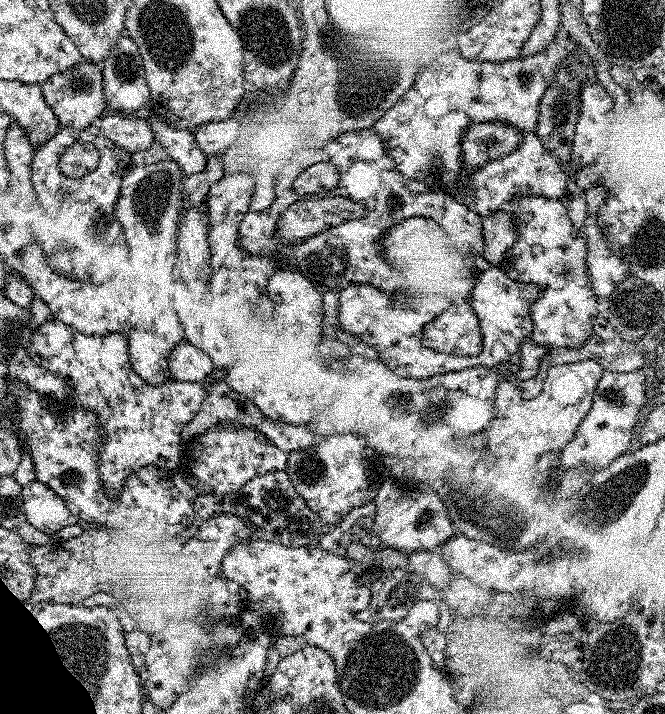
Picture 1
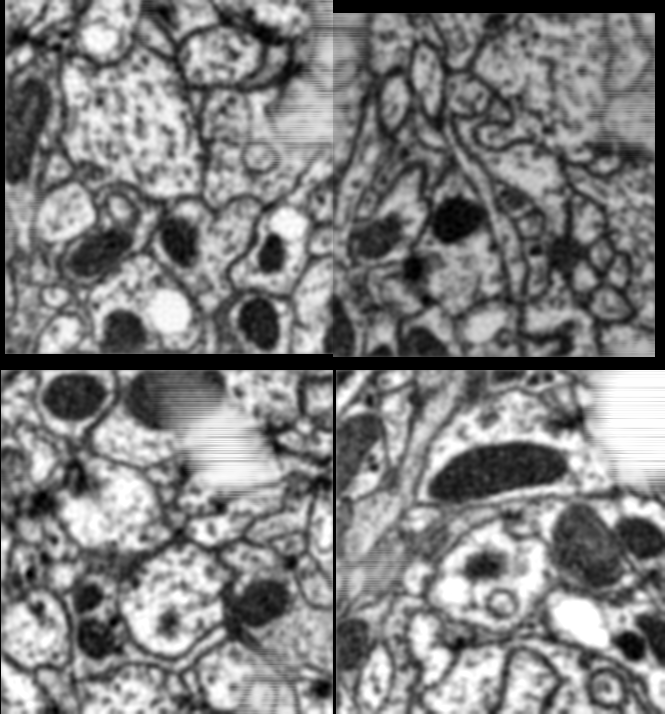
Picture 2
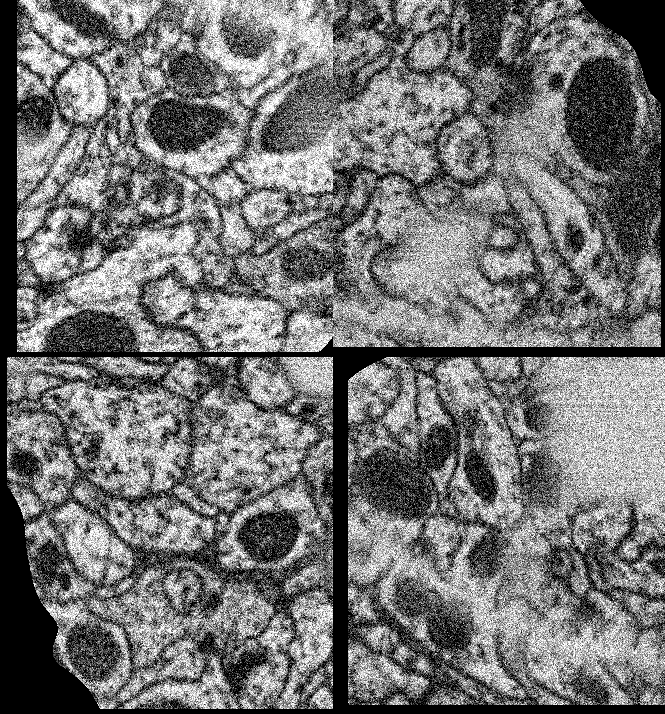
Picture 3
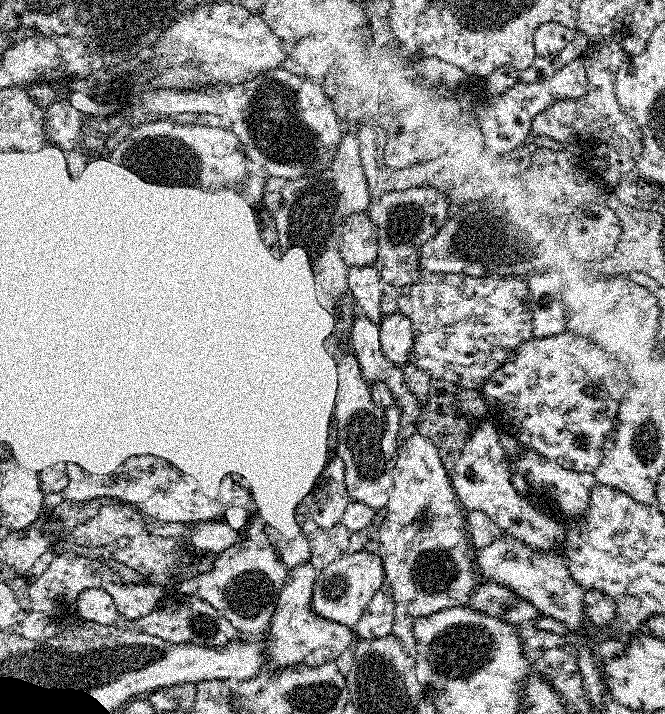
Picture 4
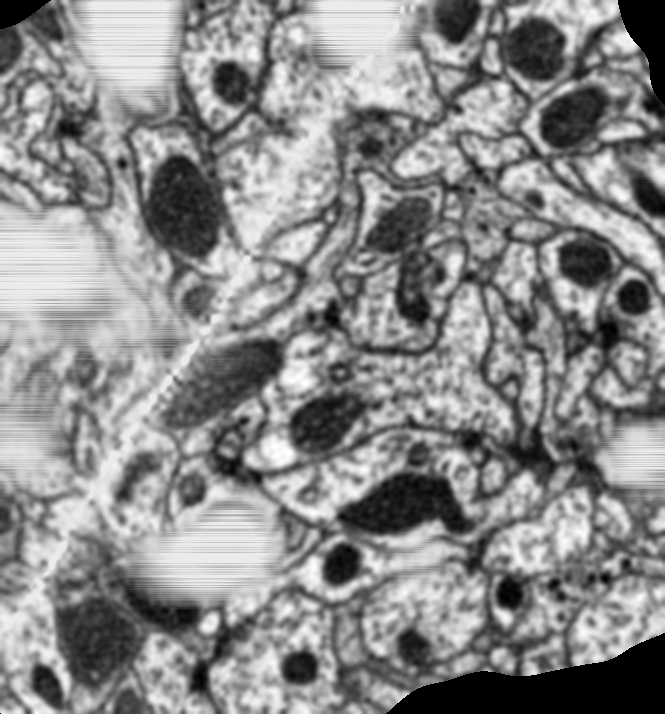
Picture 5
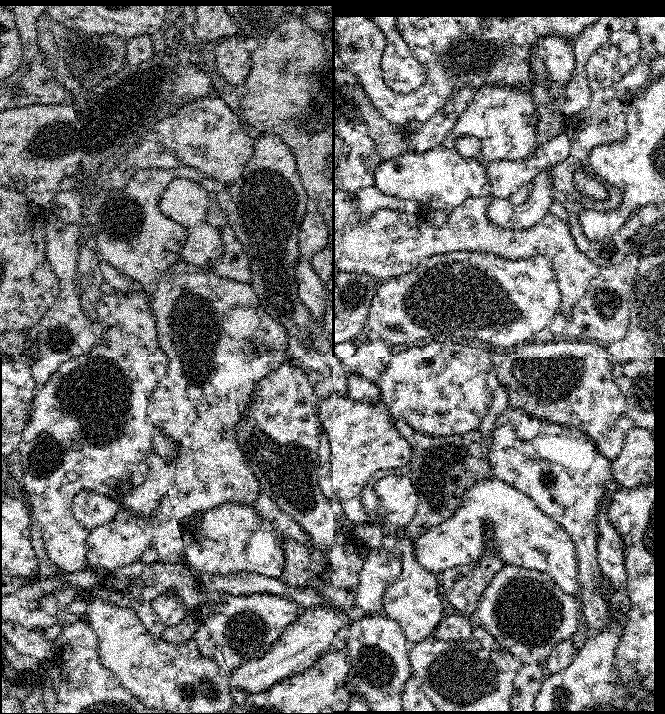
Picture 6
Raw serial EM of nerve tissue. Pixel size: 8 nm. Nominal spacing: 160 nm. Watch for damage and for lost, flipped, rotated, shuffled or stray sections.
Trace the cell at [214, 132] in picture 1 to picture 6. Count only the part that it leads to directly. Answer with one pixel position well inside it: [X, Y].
[233, 539]

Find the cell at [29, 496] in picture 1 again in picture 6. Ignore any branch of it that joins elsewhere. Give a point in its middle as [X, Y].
[559, 373]

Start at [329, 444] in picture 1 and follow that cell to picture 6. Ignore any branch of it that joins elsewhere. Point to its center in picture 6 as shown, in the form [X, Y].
[313, 236]

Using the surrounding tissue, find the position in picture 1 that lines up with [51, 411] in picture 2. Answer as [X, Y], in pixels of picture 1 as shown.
[391, 649]

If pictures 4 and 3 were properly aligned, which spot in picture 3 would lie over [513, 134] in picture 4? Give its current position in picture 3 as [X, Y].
[295, 612]

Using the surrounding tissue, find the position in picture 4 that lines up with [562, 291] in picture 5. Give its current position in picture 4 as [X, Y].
[235, 564]

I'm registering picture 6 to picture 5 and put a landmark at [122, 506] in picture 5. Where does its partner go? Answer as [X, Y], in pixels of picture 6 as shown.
[203, 123]

